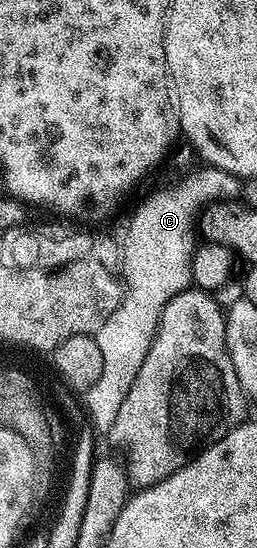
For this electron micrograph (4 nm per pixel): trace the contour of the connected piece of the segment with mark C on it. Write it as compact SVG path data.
M209 165L200 167L175 181L170 188L151 193L134 210L123 240L120 241L119 276L123 285L123 295L117 309L95 333L99 354L103 354L103 374L99 374L99 382L95 382L95 386L91 386L91 390L83 396L85 408L93 419L91 424L94 429L108 430L115 422L115 414L119 414L119 406L123 406L123 398L127 398L127 390L131 390L131 382L135 382L135 374L139 374L139 366L143 366L143 358L147 358L147 350L151 350L167 302L175 294L186 291L192 283L190 266L197 245L201 213L210 204L229 202L240 195L240 177Z

